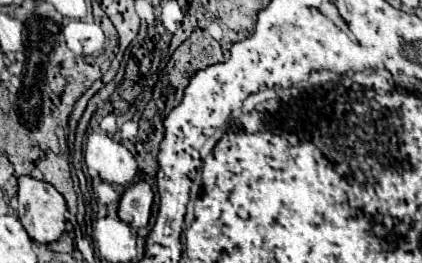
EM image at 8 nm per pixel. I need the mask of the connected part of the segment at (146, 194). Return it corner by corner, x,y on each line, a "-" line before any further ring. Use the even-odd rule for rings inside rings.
138,181
124,189
118,205
118,217
130,227
140,229
148,225
150,207
152,207
152,189
146,181

